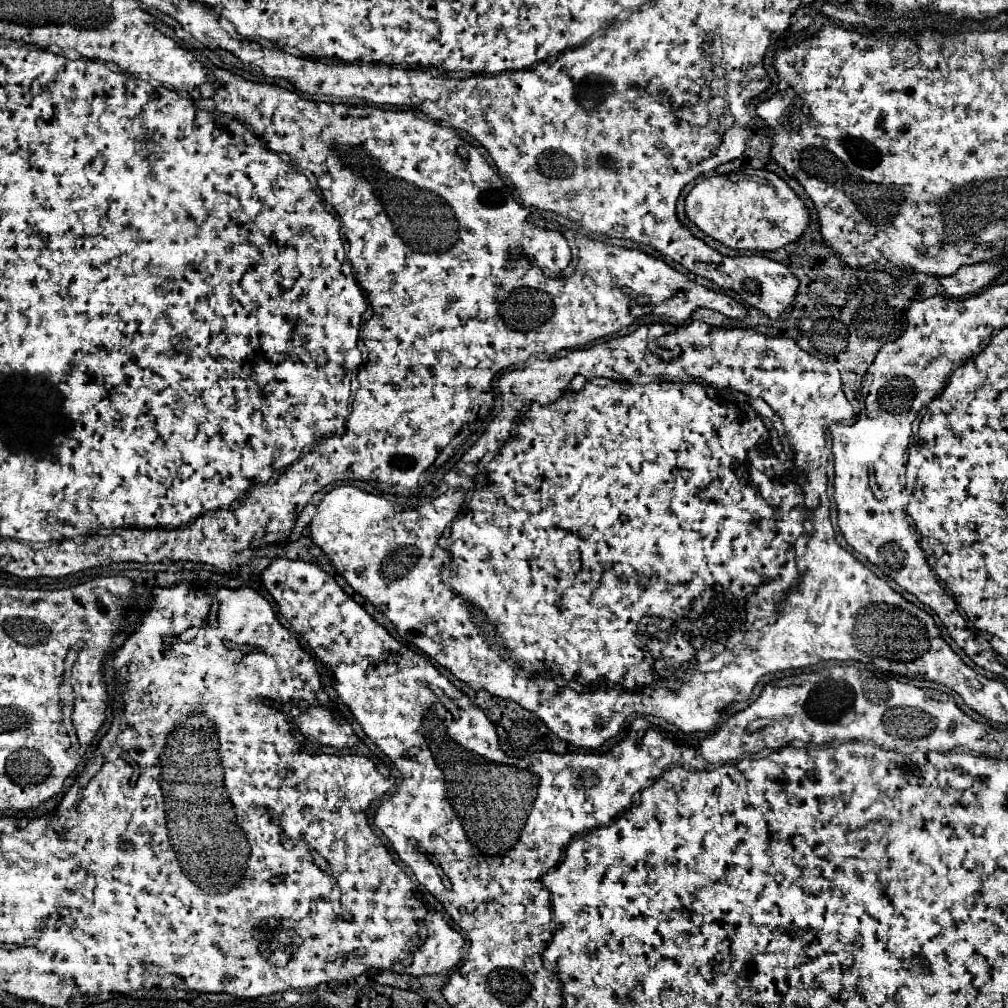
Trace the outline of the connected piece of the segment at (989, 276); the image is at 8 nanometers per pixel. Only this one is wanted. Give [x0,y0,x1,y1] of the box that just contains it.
[939,262,1003,296]

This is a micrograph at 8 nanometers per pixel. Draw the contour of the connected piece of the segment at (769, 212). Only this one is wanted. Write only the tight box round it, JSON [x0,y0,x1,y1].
[685,174,809,250]

